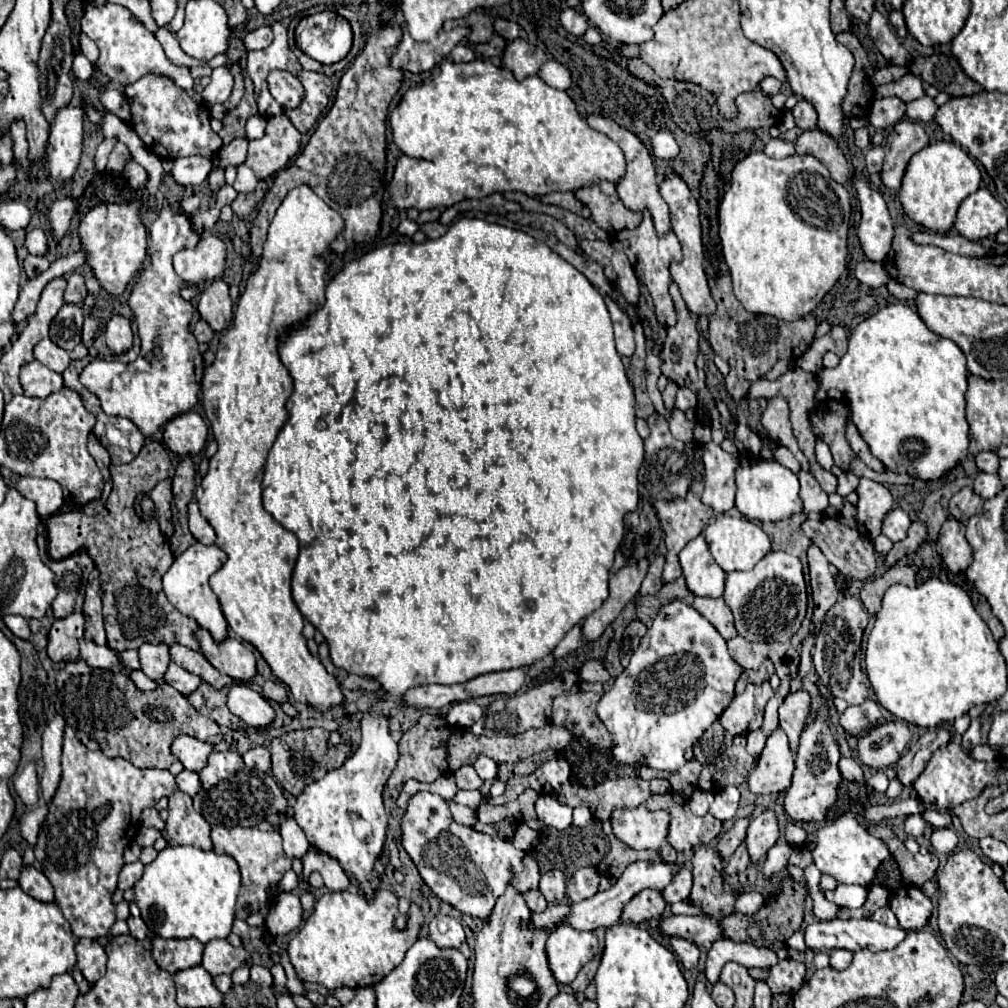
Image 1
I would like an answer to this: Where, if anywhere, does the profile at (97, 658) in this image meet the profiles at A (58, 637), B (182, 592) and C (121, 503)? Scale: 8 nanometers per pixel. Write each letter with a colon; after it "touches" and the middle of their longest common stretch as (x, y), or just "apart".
A: touches (79, 646)
B: apart
C: touches (111, 648)

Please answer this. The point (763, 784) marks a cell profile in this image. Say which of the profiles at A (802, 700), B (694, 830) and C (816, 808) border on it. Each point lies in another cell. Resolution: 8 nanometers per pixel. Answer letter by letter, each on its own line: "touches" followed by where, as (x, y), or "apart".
A: touches (787, 739)
B: apart
C: touches (792, 774)

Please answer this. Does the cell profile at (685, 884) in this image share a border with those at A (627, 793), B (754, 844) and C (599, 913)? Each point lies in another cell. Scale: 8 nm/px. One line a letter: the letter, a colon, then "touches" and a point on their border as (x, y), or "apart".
A: apart
B: apart
C: touches (670, 879)

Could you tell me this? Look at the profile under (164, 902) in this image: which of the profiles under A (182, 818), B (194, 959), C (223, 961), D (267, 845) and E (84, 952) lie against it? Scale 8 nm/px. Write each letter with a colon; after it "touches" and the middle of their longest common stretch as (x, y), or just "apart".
A: touches (190, 845)
B: touches (177, 938)
C: touches (215, 938)
D: touches (240, 876)
E: apart

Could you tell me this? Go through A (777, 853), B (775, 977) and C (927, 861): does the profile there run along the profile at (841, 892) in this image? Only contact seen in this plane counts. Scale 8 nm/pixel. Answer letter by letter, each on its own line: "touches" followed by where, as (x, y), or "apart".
A: apart
B: apart
C: apart

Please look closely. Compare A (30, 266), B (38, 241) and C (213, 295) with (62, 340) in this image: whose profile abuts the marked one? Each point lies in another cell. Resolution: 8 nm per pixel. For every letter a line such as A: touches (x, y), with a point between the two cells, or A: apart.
A: apart
B: apart
C: apart

